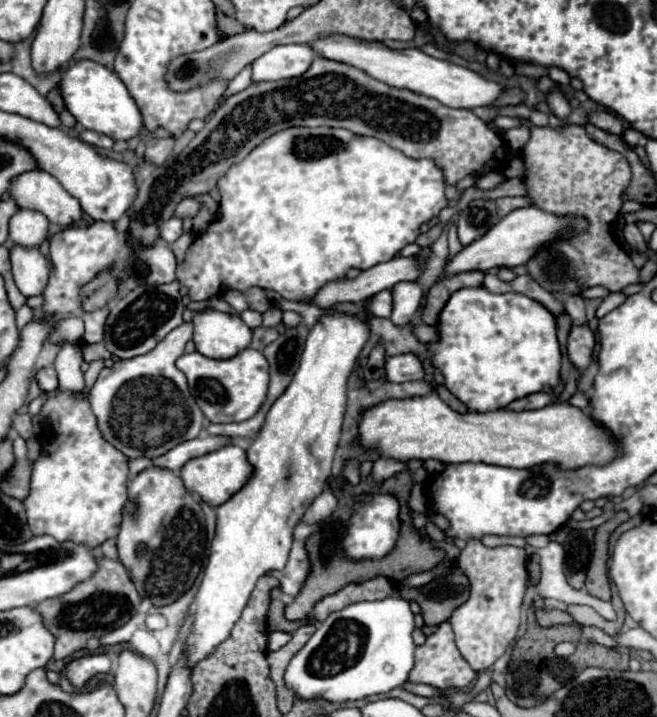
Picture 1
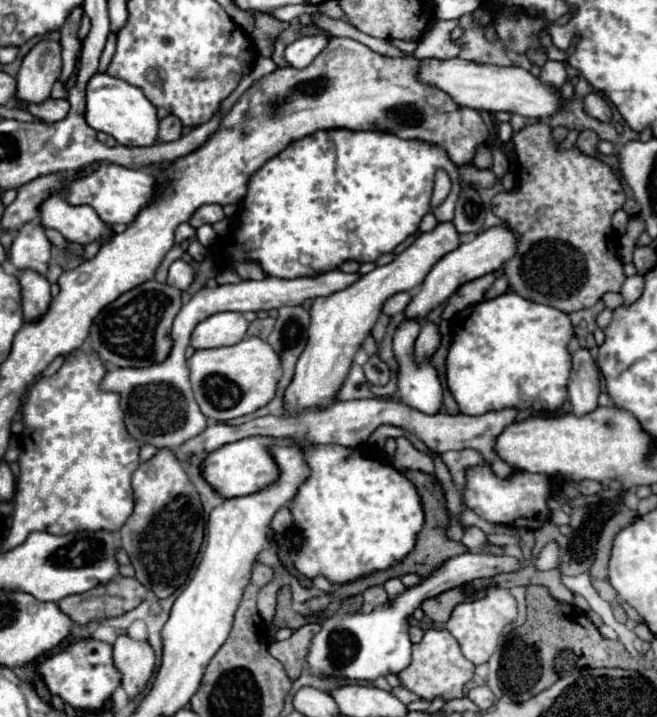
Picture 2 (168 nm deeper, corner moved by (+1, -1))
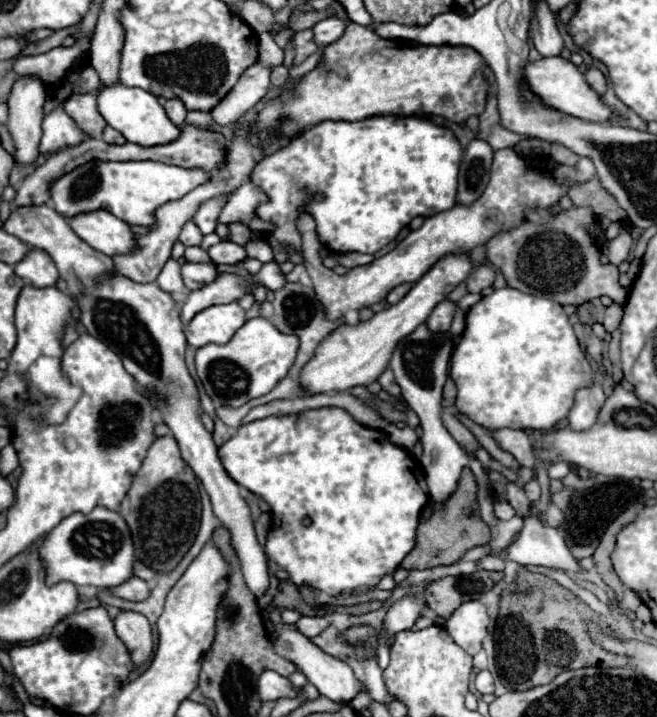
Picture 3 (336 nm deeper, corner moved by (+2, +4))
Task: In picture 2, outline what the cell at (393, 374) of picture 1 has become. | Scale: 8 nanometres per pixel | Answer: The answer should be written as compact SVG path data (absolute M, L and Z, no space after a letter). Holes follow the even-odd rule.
M430 321L422 323L420 335L416 339L416 349L414 349L416 359L424 361L424 355L432 357L436 353L436 349L440 347L440 339L442 339L442 335L434 323L430 323Z

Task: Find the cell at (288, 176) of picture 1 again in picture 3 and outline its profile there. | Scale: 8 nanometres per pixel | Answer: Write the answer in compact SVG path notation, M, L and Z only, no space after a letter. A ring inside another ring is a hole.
M375 116L359 122L333 122L325 120L301 136L293 138L287 146L275 154L263 158L251 182L267 194L267 202L259 204L255 214L271 222L275 230L267 232L267 244L273 248L275 262L287 262L291 258L289 248L301 250L301 232L297 230L297 218L301 210L315 218L317 238L331 252L365 252L375 254L391 240L397 238L401 228L409 226L415 216L435 216L455 206L457 174L459 174L461 146L451 130L433 124L423 118L395 118Z

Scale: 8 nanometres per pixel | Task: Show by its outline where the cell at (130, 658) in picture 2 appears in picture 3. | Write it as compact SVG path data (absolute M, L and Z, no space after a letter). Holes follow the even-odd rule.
M123 610L115 618L115 632L119 640L127 646L133 666L143 666L153 654L153 634L149 620L143 614Z

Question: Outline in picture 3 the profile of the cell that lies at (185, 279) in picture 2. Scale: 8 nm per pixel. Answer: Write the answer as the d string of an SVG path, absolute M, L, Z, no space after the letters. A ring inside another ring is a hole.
M185 262L181 266L181 276L185 286L191 288L201 288L203 284L211 282L217 276L215 264L195 264L195 262Z

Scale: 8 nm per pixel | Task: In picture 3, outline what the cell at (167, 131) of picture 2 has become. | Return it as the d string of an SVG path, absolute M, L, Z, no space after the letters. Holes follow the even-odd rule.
M173 98L173 100L167 100L163 108L165 108L165 112L167 112L169 120L171 120L175 126L183 126L187 110L185 110L185 106L183 106L183 102L181 102L181 100L175 100L175 98Z

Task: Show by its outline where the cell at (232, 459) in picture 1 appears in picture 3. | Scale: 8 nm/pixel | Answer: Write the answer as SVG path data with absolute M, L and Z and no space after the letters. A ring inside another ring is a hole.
M319 408L319 410L307 410L301 416L293 414L293 416L267 416L263 420L255 420L249 424L243 424L237 434L233 438L229 438L221 448L219 448L219 458L223 462L223 468L227 470L227 474L245 490L261 496L269 506L271 506L271 516L273 516L273 524L267 536L267 544L265 544L265 552L267 556L271 556L279 568L283 568L285 572L289 572L291 582L295 586L311 586L317 588L325 594L337 596L343 590L357 590L357 588L373 588L385 574L393 574L397 570L397 566L401 564L401 560L413 550L415 546L415 530L419 524L419 514L423 510L423 506L429 502L429 488L425 482L425 474L421 464L405 450L399 448L395 444L391 444L385 438L385 432L381 430L371 430L365 428L361 424L357 424L349 412L345 412L343 408ZM309 518L311 522L305 524L303 520Z

